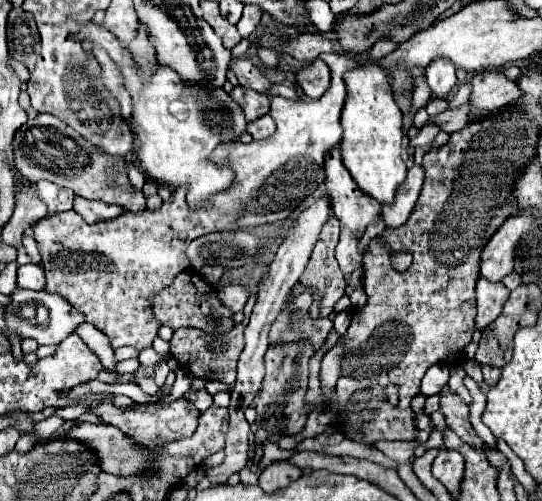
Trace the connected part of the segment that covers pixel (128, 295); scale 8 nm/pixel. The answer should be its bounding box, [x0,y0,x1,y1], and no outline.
[34,53,356,349]

